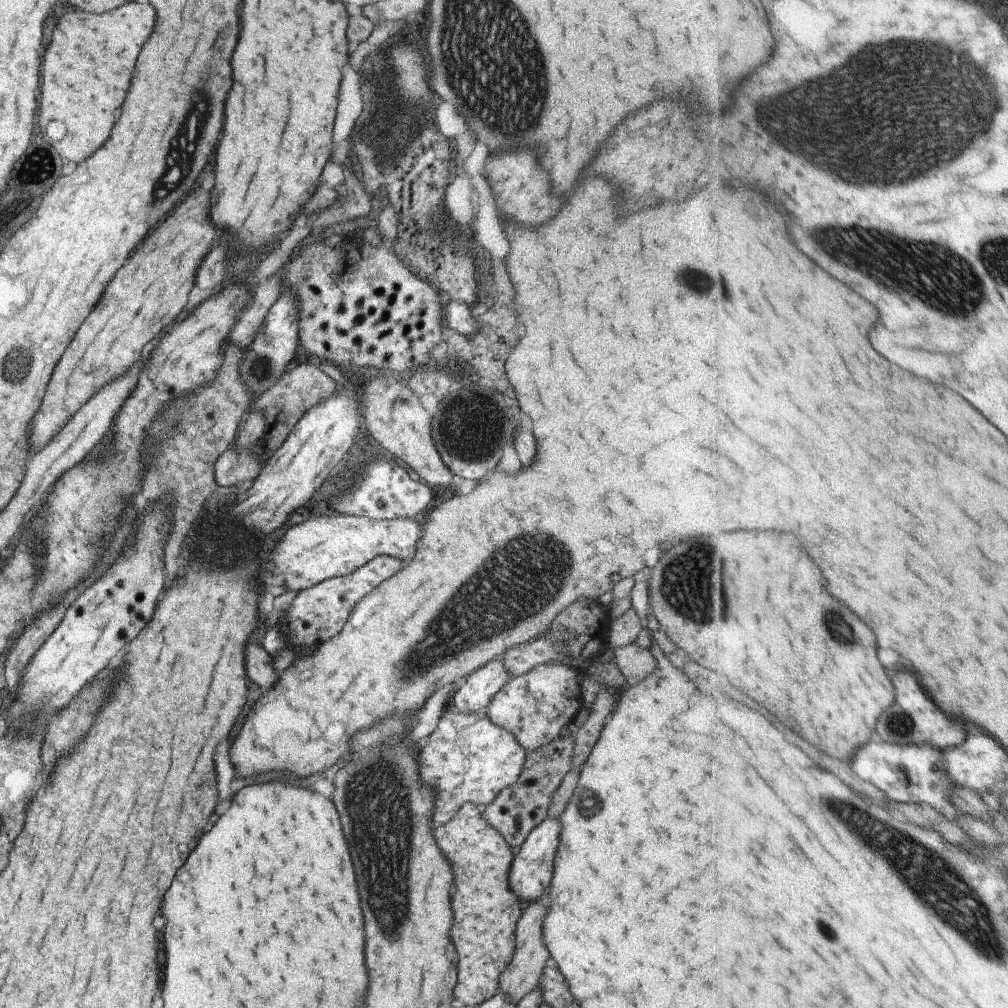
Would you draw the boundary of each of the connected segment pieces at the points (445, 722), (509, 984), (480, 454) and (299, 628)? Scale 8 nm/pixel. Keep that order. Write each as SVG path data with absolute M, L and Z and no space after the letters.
M443 710L435 729L416 754L418 780L434 787L435 808L431 826L447 822L465 802L485 806L498 792L513 784L527 752L505 729L494 725L482 712L463 714Z
M541 898L526 904L526 908L514 926L514 949L510 956L511 959L508 960L508 963L504 966L496 980L497 992L505 995L515 1004L535 988L542 973L542 968L549 963L549 954L545 952L541 932L545 910L547 908L541 902Z
M467 384L438 398L435 413L430 417L432 441L443 464L453 475L480 482L496 469L505 443L511 445L519 430L519 420L507 404L507 394L487 390L479 384Z
M379 555L348 575L325 579L315 586L299 591L291 600L291 604L285 610L282 618L277 622L278 629L282 632L284 638L290 641L293 652L317 647L322 641L331 638L343 628L353 605L360 598L367 595L381 581L393 576L407 562L408 560L403 562L401 559L392 556Z

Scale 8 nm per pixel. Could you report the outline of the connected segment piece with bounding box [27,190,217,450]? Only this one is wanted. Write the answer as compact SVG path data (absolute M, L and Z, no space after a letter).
M207 192L191 194L179 204L167 220L151 232L125 266L113 276L93 312L85 318L73 340L61 354L46 386L39 410L27 428L29 449L41 450L85 400L101 390L109 380L123 376L148 345L163 332L185 308L187 294L193 288L195 268L211 248L215 228L209 222Z

